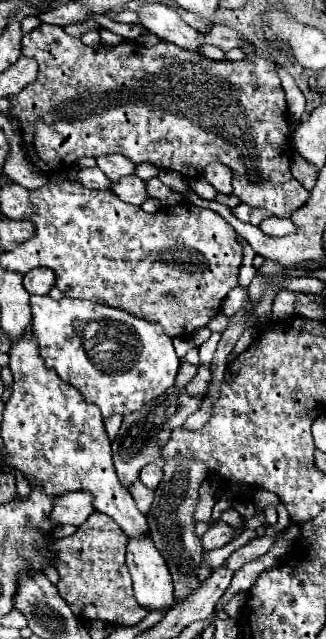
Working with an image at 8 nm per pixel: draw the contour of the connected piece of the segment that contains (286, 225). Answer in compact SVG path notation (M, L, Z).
M266 218L260 226L258 226L266 236L286 236L290 232L296 232L296 226L292 224L292 220L278 220L278 218Z

